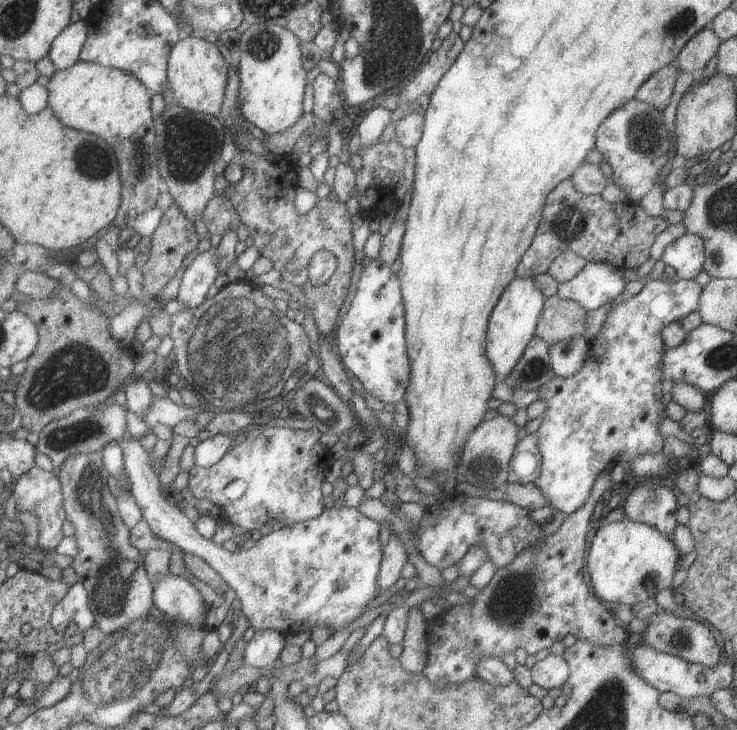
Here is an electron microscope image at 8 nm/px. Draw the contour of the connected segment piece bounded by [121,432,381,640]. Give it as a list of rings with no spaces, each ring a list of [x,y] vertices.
[[[127,432],[125,434],[125,440],[123,440],[122,450],[125,454],[125,469],[129,474],[130,484],[132,487],[132,494],[135,496],[135,500],[139,504],[141,510],[143,510],[144,520],[147,520],[147,523],[151,526],[153,532],[157,537],[161,537],[162,539],[166,539],[171,544],[176,545],[181,549],[181,551],[186,551],[192,554],[197,554],[200,558],[203,558],[205,562],[209,562],[215,571],[221,574],[222,578],[225,578],[225,582],[227,582],[228,587],[235,591],[236,597],[241,601],[242,605],[242,613],[245,618],[250,622],[249,632],[246,635],[246,638],[252,633],[257,631],[265,631],[265,630],[279,630],[279,632],[285,632],[288,637],[293,637],[294,639],[300,638],[303,632],[309,632],[311,634],[313,628],[319,627],[323,625],[325,628],[331,629],[334,634],[337,632],[341,632],[343,628],[345,628],[345,624],[347,622],[351,622],[359,612],[363,612],[363,608],[365,608],[365,604],[376,596],[378,586],[378,578],[379,578],[379,562],[381,562],[381,548],[379,548],[379,544],[377,544],[377,532],[379,532],[379,523],[373,522],[373,519],[369,519],[368,517],[363,516],[359,510],[352,507],[341,507],[341,508],[332,508],[329,510],[325,510],[321,516],[317,516],[317,518],[313,518],[310,520],[305,520],[299,523],[291,524],[289,526],[284,526],[280,530],[273,531],[267,536],[262,536],[255,545],[249,550],[243,551],[234,551],[229,552],[229,550],[225,550],[223,546],[217,546],[213,540],[209,540],[202,536],[198,530],[197,526],[195,526],[196,522],[193,522],[187,514],[182,510],[179,506],[178,499],[173,498],[172,495],[166,494],[164,488],[161,487],[161,478],[159,478],[159,474],[155,474],[155,470],[151,465],[151,456],[149,456],[149,452],[145,450],[145,446],[139,441],[133,438],[133,434],[131,432]]]

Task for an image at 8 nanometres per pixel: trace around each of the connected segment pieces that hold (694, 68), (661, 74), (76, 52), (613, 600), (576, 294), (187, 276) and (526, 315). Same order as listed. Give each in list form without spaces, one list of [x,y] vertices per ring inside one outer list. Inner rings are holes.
[[[705,27],[681,48],[675,64],[679,70],[697,76],[710,58],[718,52],[719,44],[721,42],[715,36],[715,32],[711,28]]]
[[[673,64],[657,70],[637,88],[634,95],[635,100],[649,104],[662,112],[668,104],[668,98],[672,94],[676,78],[677,70]]]
[[[87,18],[70,25],[53,44],[52,52],[48,55],[56,71],[65,71],[74,66],[89,38],[89,23]]]
[[[628,518],[611,524],[601,521],[589,544],[585,560],[586,577],[594,594],[607,605],[631,606],[647,598],[654,598],[663,588],[670,588],[680,562],[681,556],[671,537],[659,534],[655,528],[632,522]]]
[[[589,262],[571,280],[558,283],[555,295],[593,311],[619,296],[625,284],[621,268],[609,262]]]
[[[217,247],[211,248],[209,252],[202,252],[192,260],[182,276],[179,300],[186,309],[201,306],[207,300],[207,294],[215,280],[221,274],[217,264]]]
[[[515,277],[505,286],[505,290],[499,296],[499,301],[490,313],[486,329],[485,358],[489,360],[493,376],[501,377],[501,382],[504,382],[505,378],[509,378],[509,374],[513,372],[525,346],[534,336],[537,318],[543,309],[544,300],[543,294],[535,288],[533,277]]]

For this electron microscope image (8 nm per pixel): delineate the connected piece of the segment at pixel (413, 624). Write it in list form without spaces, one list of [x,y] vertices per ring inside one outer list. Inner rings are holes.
[[[420,606],[409,609],[403,640],[400,643],[403,652],[397,659],[405,672],[422,673],[427,660],[426,620],[420,612]]]

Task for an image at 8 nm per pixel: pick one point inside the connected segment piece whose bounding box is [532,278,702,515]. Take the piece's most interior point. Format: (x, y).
(607, 412)

